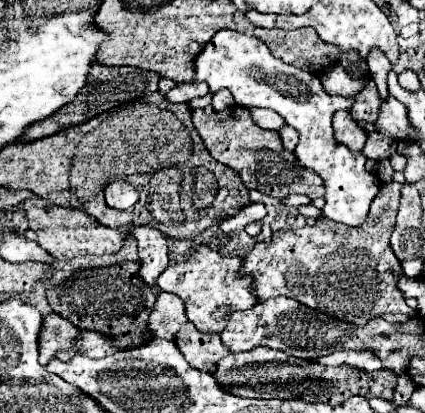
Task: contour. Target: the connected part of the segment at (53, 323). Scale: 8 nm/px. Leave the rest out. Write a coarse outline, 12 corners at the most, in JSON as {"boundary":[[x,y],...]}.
{"boundary":[[50,312],[38,334],[38,362],[74,344],[78,328]]}

